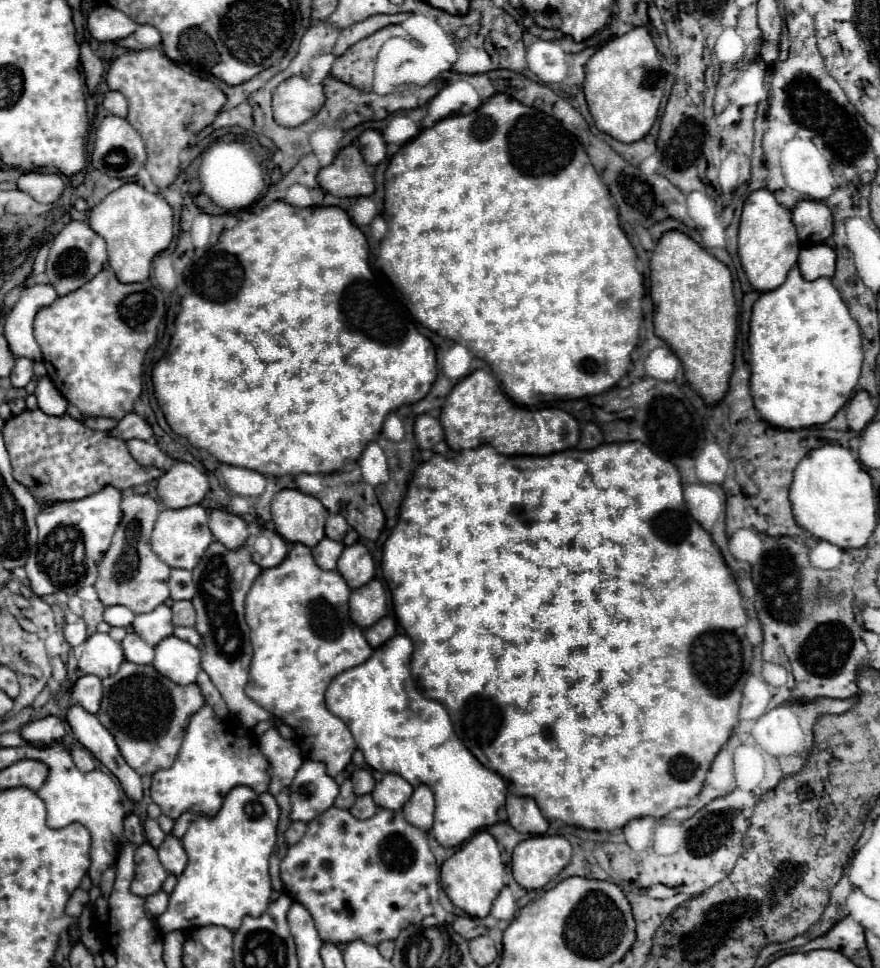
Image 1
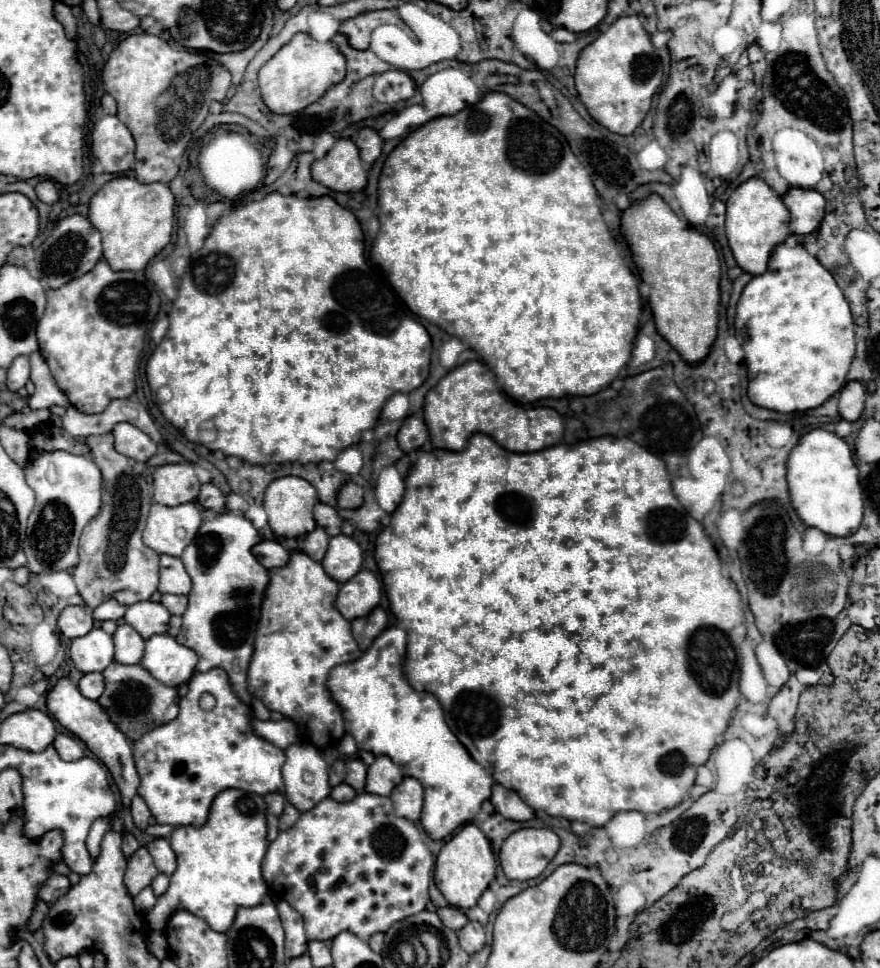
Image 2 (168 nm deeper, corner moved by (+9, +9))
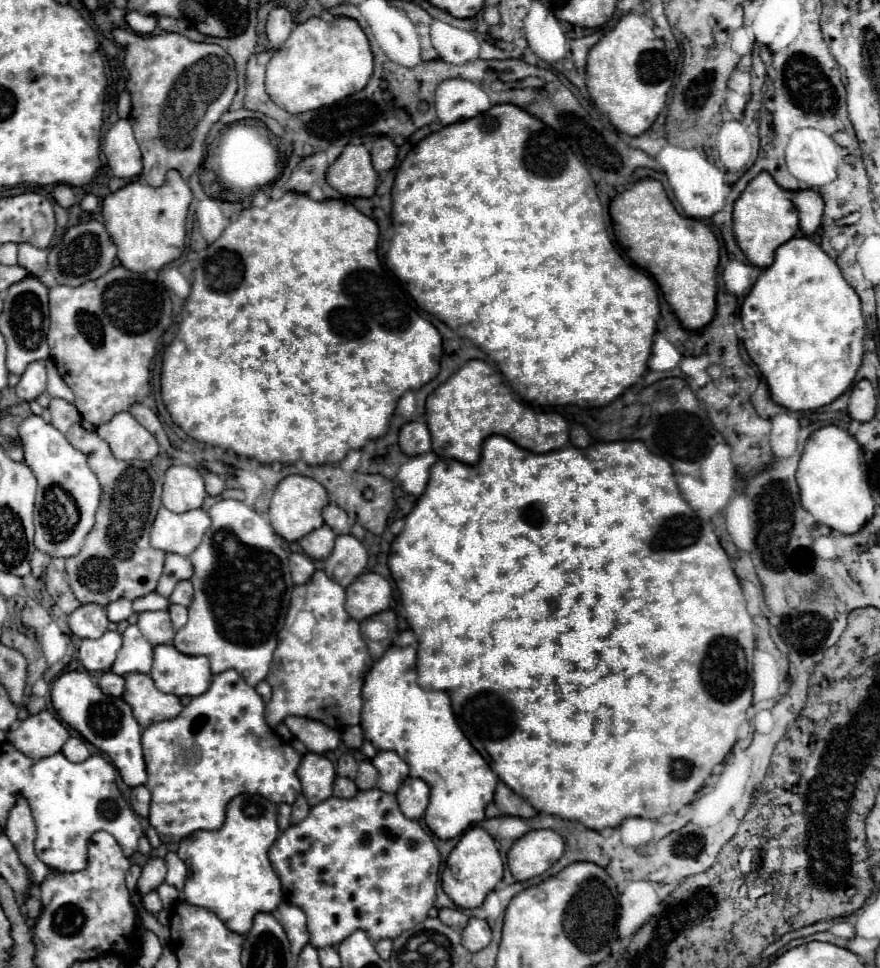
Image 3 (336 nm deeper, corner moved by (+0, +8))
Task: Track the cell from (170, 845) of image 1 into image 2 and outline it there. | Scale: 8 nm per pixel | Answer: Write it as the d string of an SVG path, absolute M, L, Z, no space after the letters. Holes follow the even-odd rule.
M153 839L149 845L147 845L153 861L155 861L155 867L165 873L165 875L171 875L175 871L175 853L169 845L169 839Z

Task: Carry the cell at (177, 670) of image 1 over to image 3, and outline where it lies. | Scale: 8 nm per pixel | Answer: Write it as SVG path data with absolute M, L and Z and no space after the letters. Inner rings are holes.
M168 644L154 648L154 666L150 676L160 692L176 694L178 698L200 696L210 688L212 680L206 656L186 656Z

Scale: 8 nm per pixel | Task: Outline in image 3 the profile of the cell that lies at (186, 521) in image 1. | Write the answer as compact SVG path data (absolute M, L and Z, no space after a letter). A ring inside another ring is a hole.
M160 508L150 530L150 546L164 552L190 556L202 542L208 528L210 516L202 508L184 514L174 514L168 508Z

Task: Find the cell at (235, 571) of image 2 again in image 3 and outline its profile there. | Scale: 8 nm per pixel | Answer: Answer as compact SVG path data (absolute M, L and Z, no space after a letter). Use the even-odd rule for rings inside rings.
M218 500L208 514L212 518L212 526L206 530L202 544L190 554L190 562L194 566L194 574L190 578L194 598L188 606L188 622L174 636L174 648L186 656L206 656L214 674L232 668L242 674L250 686L256 686L268 674L272 654L278 644L278 632L286 620L290 592L294 588L288 570L288 552L280 546L280 538L266 520L266 514L240 500Z

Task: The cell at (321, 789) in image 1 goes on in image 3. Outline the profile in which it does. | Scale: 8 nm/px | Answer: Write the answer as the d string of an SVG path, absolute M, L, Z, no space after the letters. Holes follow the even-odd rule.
M308 752L298 768L298 778L302 782L302 794L306 796L310 806L316 806L332 796L332 784L336 772L328 758Z

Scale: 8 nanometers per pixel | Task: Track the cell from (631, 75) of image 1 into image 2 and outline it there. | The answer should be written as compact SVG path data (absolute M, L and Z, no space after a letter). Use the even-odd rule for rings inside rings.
M629 15L619 17L581 51L575 69L575 87L589 115L599 125L617 135L631 135L651 109L661 77L663 69L659 69L659 59L647 31L635 15Z

